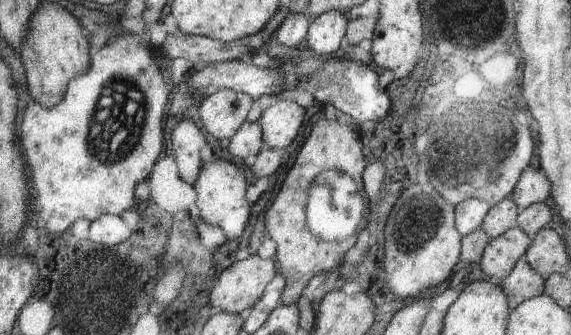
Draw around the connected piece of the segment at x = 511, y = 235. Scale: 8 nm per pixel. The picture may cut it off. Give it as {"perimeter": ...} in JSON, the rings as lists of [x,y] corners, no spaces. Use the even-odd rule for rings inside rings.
{"perimeter":[[[519,227],[507,229],[499,237],[489,239],[489,243],[477,263],[481,265],[481,271],[487,277],[495,275],[499,279],[505,279],[511,273],[511,269],[515,267],[515,263],[531,247],[531,241],[533,239],[527,233],[523,233],[523,229],[519,229]]]}

